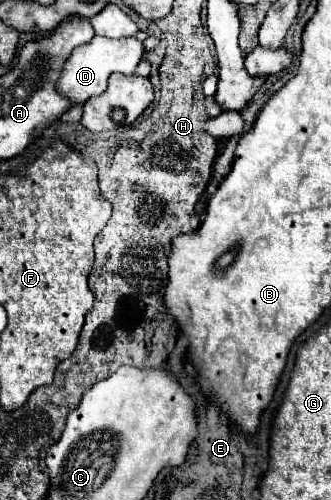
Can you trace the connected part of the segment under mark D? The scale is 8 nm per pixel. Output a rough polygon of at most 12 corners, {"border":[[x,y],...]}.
{"border":[[94,35],[62,69],[58,93],[72,105],[132,75],[142,41]]}

